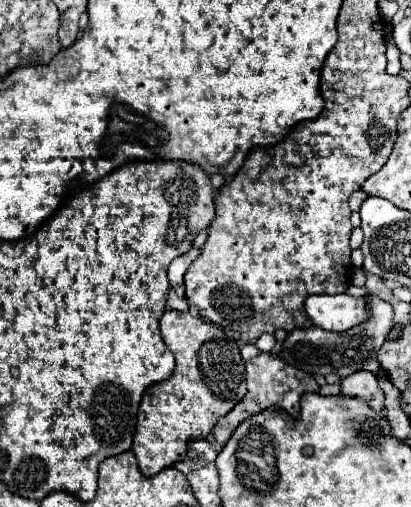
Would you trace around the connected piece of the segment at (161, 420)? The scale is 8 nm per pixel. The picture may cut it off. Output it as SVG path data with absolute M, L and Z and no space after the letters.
M165 309L161 317L161 335L169 351L175 355L175 369L167 381L155 383L145 389L139 413L137 427L133 437L133 453L137 457L139 469L143 475L157 475L161 469L171 467L175 461L181 461L187 453L187 441L205 439L211 427L217 423L221 415L231 411L235 403L239 403L245 395L245 363L239 353L237 341L227 339L225 331L209 321L201 321L201 317L191 315L189 311L181 313L175 309Z

